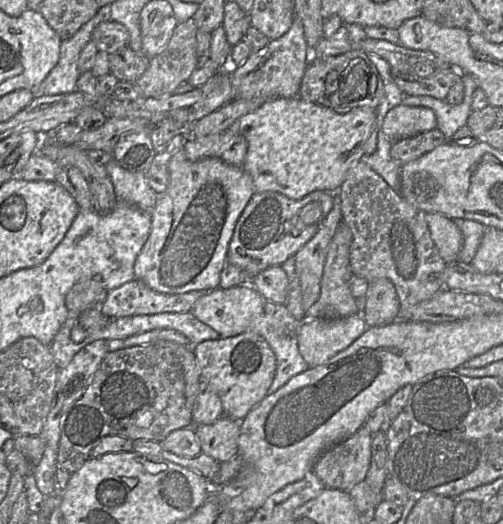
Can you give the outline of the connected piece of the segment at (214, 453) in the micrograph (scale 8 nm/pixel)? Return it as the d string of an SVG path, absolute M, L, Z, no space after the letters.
M222 415L210 424L194 425L202 453L218 462L228 461L238 454L239 421Z

